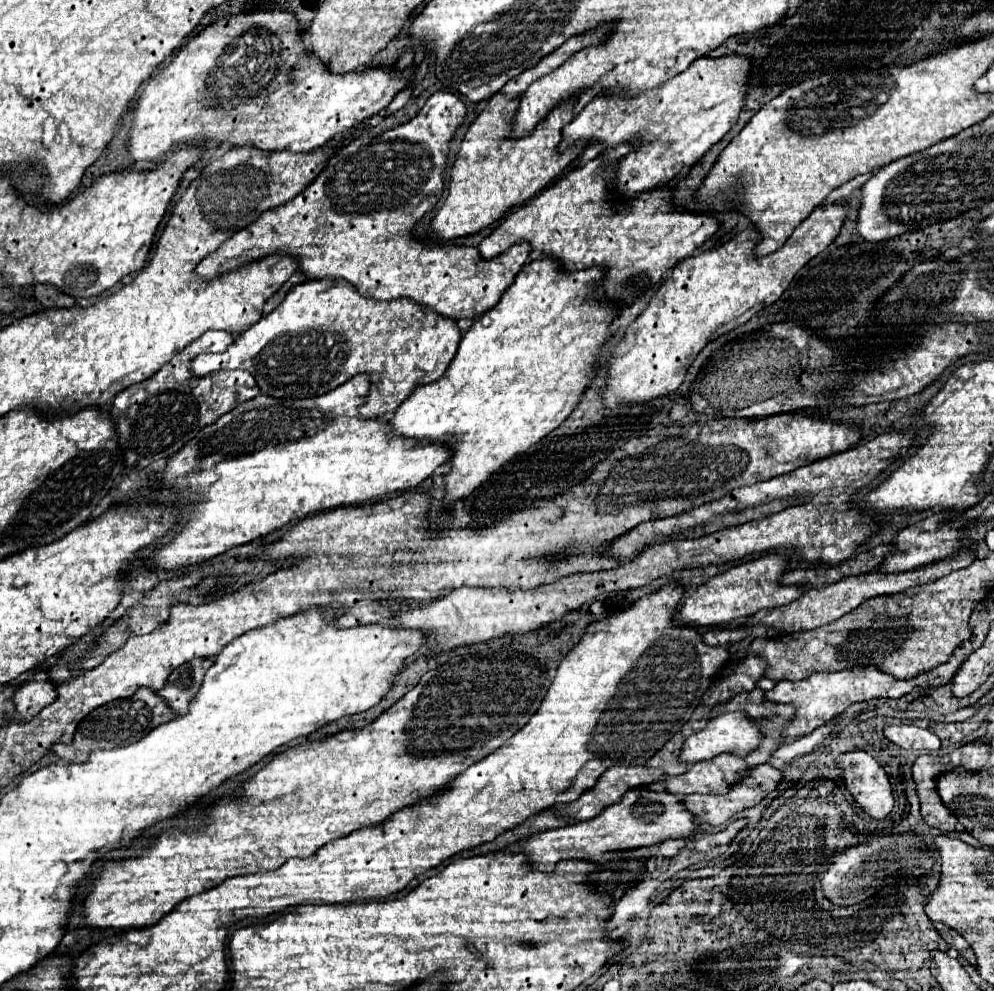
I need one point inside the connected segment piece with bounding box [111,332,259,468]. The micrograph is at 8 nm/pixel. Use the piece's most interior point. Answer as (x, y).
(155, 419)

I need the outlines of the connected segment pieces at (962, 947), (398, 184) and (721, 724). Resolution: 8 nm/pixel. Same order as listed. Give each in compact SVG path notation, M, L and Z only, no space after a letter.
M935 924L935 930L941 934L941 938L943 938L951 948L955 948L971 966L977 968L975 954L973 954L973 950L971 950L971 946L965 942L965 938L961 938L957 932L953 932L953 930L951 930L949 926L945 926L945 924Z
M451 92L433 94L427 100L425 108L413 120L385 130L381 132L381 136L373 136L367 140L359 138L347 144L343 152L327 164L327 168L317 176L313 184L309 184L293 200L263 212L257 220L235 232L213 254L209 254L195 272L205 278L223 276L229 270L263 258L265 254L285 250L299 258L299 270L305 272L307 278L345 278L363 296L375 300L397 300L405 296L453 320L481 316L499 302L505 288L513 284L517 272L529 260L529 242L511 246L507 248L507 252L485 260L473 246L433 244L431 240L417 240L413 236L415 224L429 210L435 208L443 194L449 142L455 136L455 130L463 124L465 116L467 106L459 100L459 96Z
M725 712L725 714L719 714L719 716L711 718L707 728L703 728L697 734L693 734L685 742L683 752L681 752L679 758L683 762L687 762L687 764L693 764L693 762L709 760L709 758L713 758L717 754L723 754L723 752L729 752L729 754L735 754L735 756L747 756L749 752L759 748L761 738L763 738L761 728L745 712Z

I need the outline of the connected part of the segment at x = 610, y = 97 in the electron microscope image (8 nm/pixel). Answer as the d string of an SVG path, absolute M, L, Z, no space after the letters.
M739 54L697 58L685 72L639 96L627 98L627 94L619 90L599 94L563 128L565 138L559 148L563 152L577 142L599 142L607 150L621 142L635 142L639 134L641 144L637 152L629 152L619 160L617 190L627 198L635 198L647 190L665 186L683 170L687 172L695 166L703 154L737 124L747 96L749 70L749 58Z

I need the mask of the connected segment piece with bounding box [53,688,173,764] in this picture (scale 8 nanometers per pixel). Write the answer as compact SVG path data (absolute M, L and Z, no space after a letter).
M139 688L131 698L123 698L117 702L109 702L105 706L99 706L93 710L89 716L83 718L83 722L77 726L75 742L65 746L65 744L55 744L53 754L57 754L63 762L85 762L91 752L95 750L109 750L117 746L127 746L145 736L145 732L151 732L153 728L169 722L173 718L173 712L169 712L165 700L149 688Z

